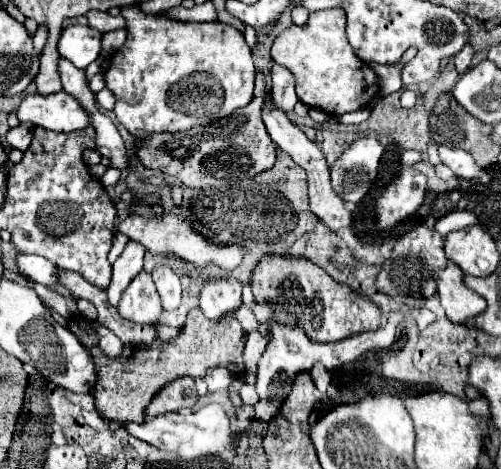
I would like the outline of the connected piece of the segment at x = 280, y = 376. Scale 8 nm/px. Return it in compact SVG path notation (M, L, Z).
M254 302L250 306L250 310L252 310L252 314L256 316L256 320L260 324L268 326L268 346L266 346L264 354L260 356L260 360L258 360L258 370L256 370L258 372L258 388L256 388L256 392L260 396L260 402L254 406L256 418L264 420L264 422L268 422L278 412L280 404L286 400L286 394L290 394L292 382L294 382L298 372L304 372L304 370L310 372L314 362L322 362L328 370L334 370L334 368L338 368L338 366L342 366L346 362L356 360L358 356L362 356L368 350L384 348L384 342L394 340L396 328L404 320L404 312L388 312L386 324L382 324L378 330L368 330L368 332L356 334L354 338L346 338L346 340L334 342L334 344L316 344L316 342L310 342L306 338L306 332L302 328L280 324L274 318L274 306L270 306L270 302Z

